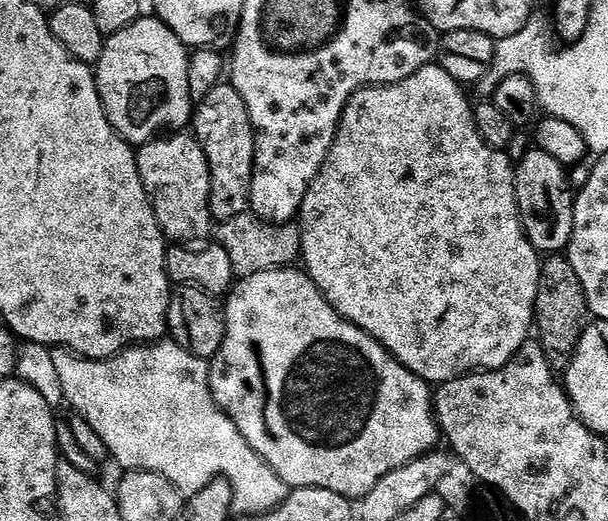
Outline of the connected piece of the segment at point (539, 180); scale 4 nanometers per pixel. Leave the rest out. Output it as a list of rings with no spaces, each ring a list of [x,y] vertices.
[[[534,149],[523,160],[518,160],[515,167],[515,192],[519,202],[519,219],[523,223],[523,230],[527,232],[527,240],[532,243],[536,251],[566,252],[571,244],[573,229],[575,228],[575,197],[571,191],[571,183],[567,180],[568,168],[558,163],[549,153],[541,149]]]

